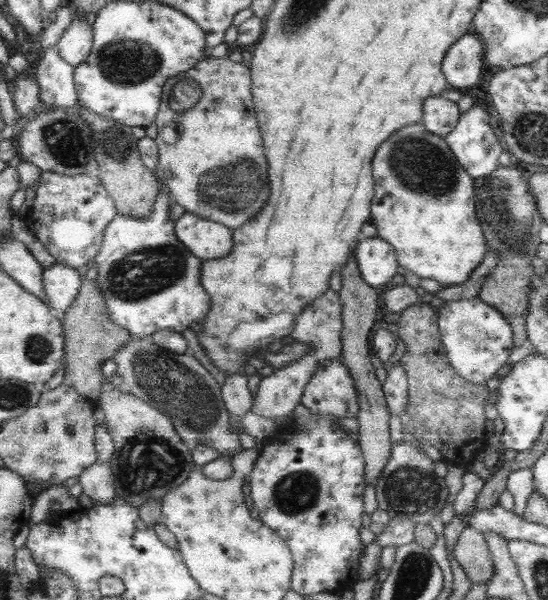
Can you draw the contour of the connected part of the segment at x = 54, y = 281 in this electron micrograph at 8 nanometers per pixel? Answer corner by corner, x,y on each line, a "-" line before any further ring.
58,262
44,269
43,283
50,306
65,313
77,299
83,280
77,268
60,265

